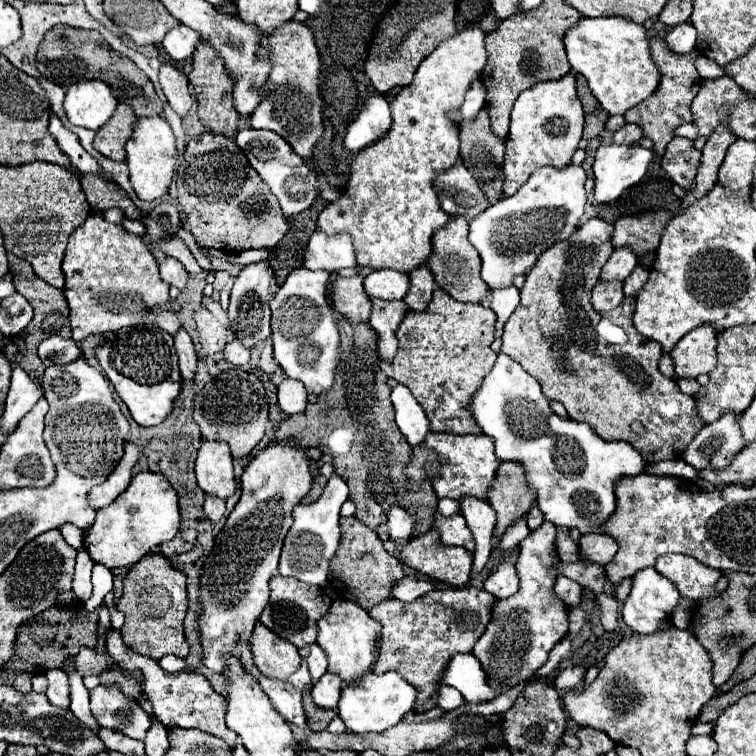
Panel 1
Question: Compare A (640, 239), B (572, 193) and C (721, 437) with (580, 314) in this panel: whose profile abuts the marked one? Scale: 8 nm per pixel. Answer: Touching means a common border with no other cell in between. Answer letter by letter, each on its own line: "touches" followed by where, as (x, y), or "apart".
A: touches (610, 236)
B: touches (552, 246)
C: touches (692, 440)

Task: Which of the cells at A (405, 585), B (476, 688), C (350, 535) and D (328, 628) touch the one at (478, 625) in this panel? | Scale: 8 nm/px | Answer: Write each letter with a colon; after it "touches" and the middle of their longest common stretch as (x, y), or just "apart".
A: touches (415, 599)
B: touches (450, 660)
C: touches (379, 603)
D: touches (379, 637)

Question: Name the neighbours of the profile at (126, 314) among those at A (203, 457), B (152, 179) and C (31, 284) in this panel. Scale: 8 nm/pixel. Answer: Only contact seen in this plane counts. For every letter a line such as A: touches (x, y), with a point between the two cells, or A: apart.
A: apart
B: apart
C: touches (68, 311)

